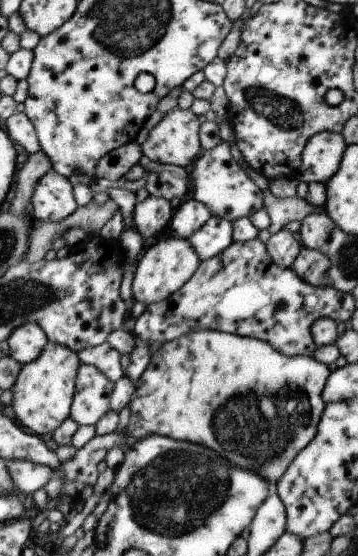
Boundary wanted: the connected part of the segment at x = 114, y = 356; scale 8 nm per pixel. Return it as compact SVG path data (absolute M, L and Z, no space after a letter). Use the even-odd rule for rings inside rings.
M108 341L94 348L88 347L78 354L84 363L97 366L116 383L126 374L121 363L122 355Z

